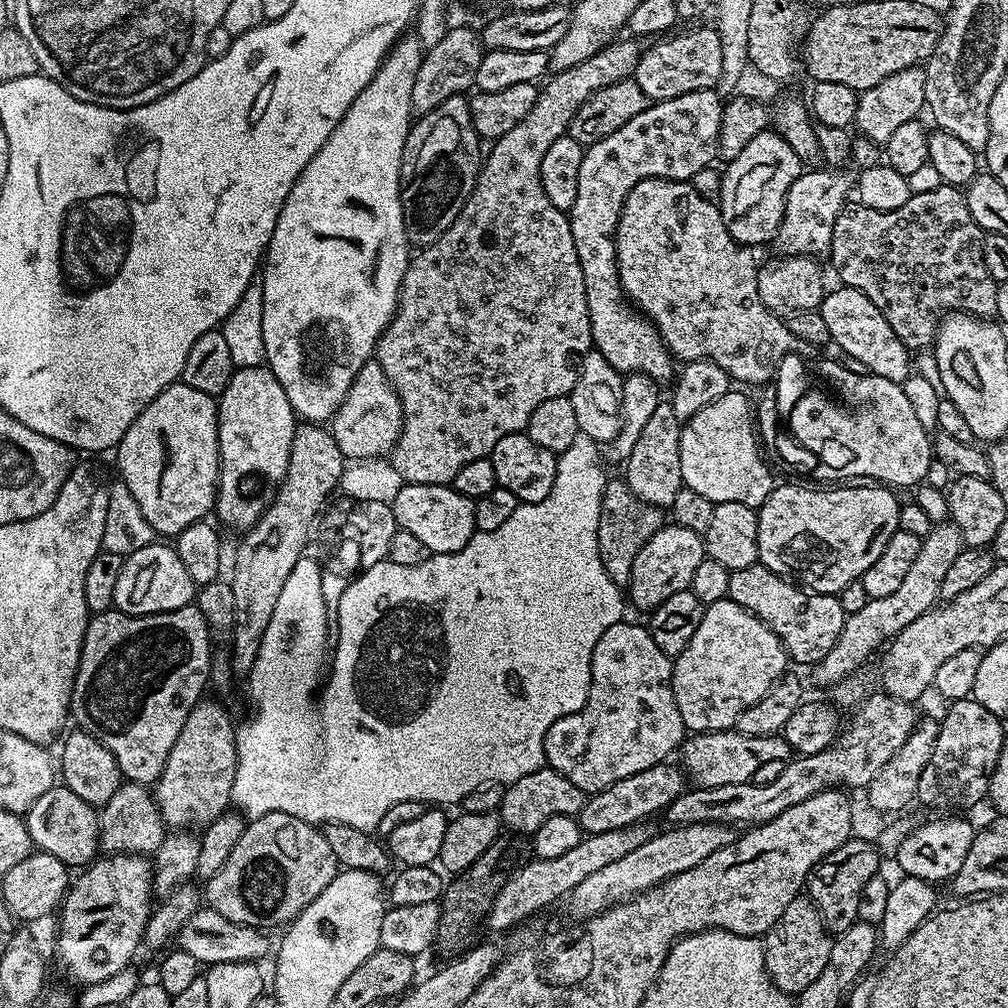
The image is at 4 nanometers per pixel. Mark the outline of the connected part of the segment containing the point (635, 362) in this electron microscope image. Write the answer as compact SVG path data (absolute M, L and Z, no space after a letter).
M716 88L694 90L690 94L682 94L678 98L657 100L649 103L642 114L630 118L626 126L614 130L610 138L602 138L598 142L587 145L584 149L582 167L578 169L578 198L574 198L574 206L570 213L572 233L574 234L574 250L578 250L578 262L582 266L582 282L586 282L586 310L590 310L590 330L595 351L610 362L621 374L637 372L649 376L657 382L671 381L674 376L672 364L674 357L664 345L664 339L656 333L652 321L637 310L624 295L620 284L620 275L616 265L616 227L624 209L626 198L638 182L649 180L651 176L661 175L660 164L692 164L691 171L704 172L712 159L717 159L719 131L722 127L722 116L725 101Z

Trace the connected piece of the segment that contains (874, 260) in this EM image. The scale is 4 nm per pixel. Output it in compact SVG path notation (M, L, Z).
M942 184L938 190L926 191L923 194L912 195L907 200L906 206L900 206L898 210L884 212L871 210L870 207L864 205L845 207L841 209L838 218L835 219L834 230L831 234L831 246L828 251L828 258L831 258L834 270L839 280L845 287L858 289L864 292L874 306L878 307L882 316L889 322L890 328L894 330L900 341L911 351L918 351L918 348L928 347L935 341L936 332L940 326L940 322L944 316L954 312L967 312L972 316L981 318L990 318L995 315L997 310L997 286L998 283L990 276L986 269L986 262L983 260L983 240L985 233L981 230L973 215L970 214L969 207L965 204L964 192L952 185Z

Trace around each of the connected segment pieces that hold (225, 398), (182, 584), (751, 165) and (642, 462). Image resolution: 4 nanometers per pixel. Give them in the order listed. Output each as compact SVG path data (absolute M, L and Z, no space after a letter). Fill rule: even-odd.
M266 366L259 368L238 368L232 373L230 378L230 386L226 386L226 390L218 397L218 446L220 447L220 485L216 488L216 507L214 516L221 525L225 524L228 528L237 528L237 533L243 534L249 528L255 526L260 521L264 511L269 508L276 497L276 492L280 488L286 476L288 462L290 460L290 450L294 442L294 434L298 427L298 417L294 409L290 406L290 398L286 398L286 390L282 390L282 386L278 383L278 378L274 378L274 374Z
M153 542L142 546L142 550L134 550L134 554L124 557L122 574L114 590L115 611L125 612L131 616L149 616L159 612L173 612L182 606L193 603L198 586L190 578L186 566L182 566L182 558L178 558L175 547L168 542Z
M765 130L758 133L750 142L743 147L742 152L733 160L724 164L724 172L720 176L720 193L718 195L718 207L722 218L726 222L726 230L730 238L734 238L736 244L757 246L775 241L776 231L782 222L782 214L786 210L786 194L790 186L801 174L802 162L794 150L783 138L772 130Z
M662 402L654 414L650 414L642 434L638 434L638 442L626 462L626 479L630 490L638 498L659 508L671 509L678 490L684 487L682 478L682 462L680 461L680 430L682 422L674 414L671 403Z

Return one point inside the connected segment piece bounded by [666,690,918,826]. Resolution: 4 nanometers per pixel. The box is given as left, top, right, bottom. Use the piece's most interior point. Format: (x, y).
(882, 723)

